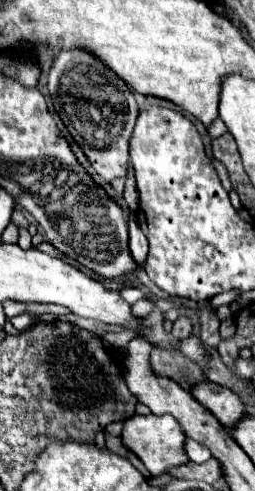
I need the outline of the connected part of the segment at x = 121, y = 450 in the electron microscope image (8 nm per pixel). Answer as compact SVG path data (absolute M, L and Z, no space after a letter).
M106 435L106 447L108 447L108 451L112 451L112 453L116 453L116 455L124 457L124 459L128 459L130 463L132 463L132 461L136 461L136 455L134 455L132 451L128 451L128 449L122 445L120 437L112 437L112 435Z

